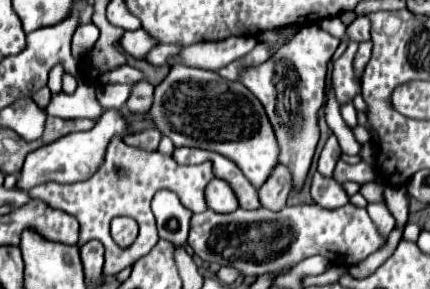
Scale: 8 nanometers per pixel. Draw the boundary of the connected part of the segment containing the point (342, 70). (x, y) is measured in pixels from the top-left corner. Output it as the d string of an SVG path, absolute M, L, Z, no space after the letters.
M349 40L345 52L333 64L331 84L333 84L335 98L339 102L353 100L353 96L361 92L361 84L359 84L359 80L353 74L353 58L355 58L355 52L357 52L357 44Z

